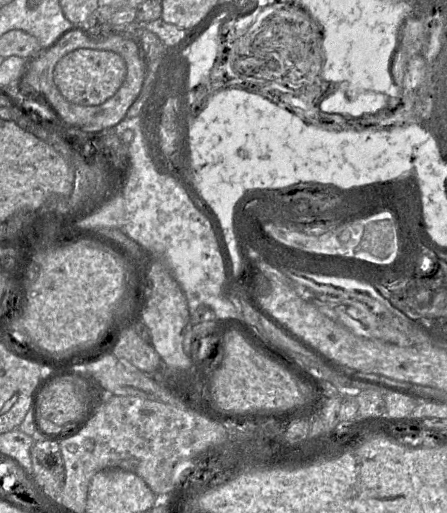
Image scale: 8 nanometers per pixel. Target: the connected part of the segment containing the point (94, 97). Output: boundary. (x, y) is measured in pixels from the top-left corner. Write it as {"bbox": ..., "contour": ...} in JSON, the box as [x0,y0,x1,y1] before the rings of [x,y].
{"bbox":[54,48,126,105],"contour":[[[80,48],[64,55],[55,65],[54,83],[68,101],[78,105],[98,105],[112,97],[121,87],[126,76],[122,56],[108,51]]]}

